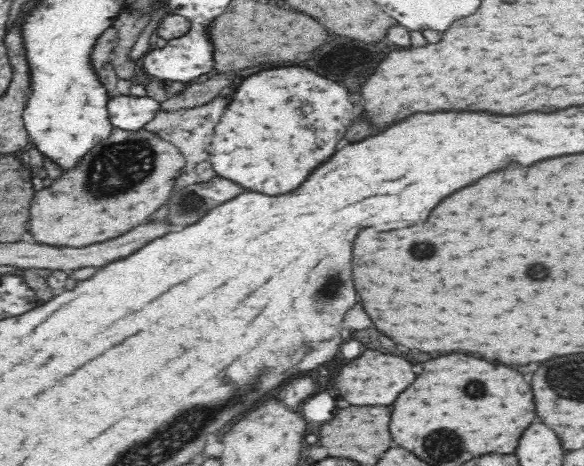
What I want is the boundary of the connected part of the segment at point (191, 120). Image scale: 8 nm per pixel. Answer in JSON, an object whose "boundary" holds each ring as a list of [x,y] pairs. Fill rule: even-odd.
{"boundary":[[[235,91],[225,93],[225,95],[217,95],[211,101],[191,109],[179,109],[179,111],[171,111],[171,113],[159,111],[153,117],[153,121],[149,121],[147,125],[144,125],[147,130],[177,146],[185,156],[185,169],[183,169],[182,175],[177,178],[174,190],[179,189],[181,186],[203,183],[215,177],[215,171],[211,169],[211,163],[209,163],[207,145],[209,145],[211,135],[215,133],[215,127],[217,127],[219,119],[223,117],[223,113],[227,111],[229,103],[233,101],[233,97],[235,97]]]}

